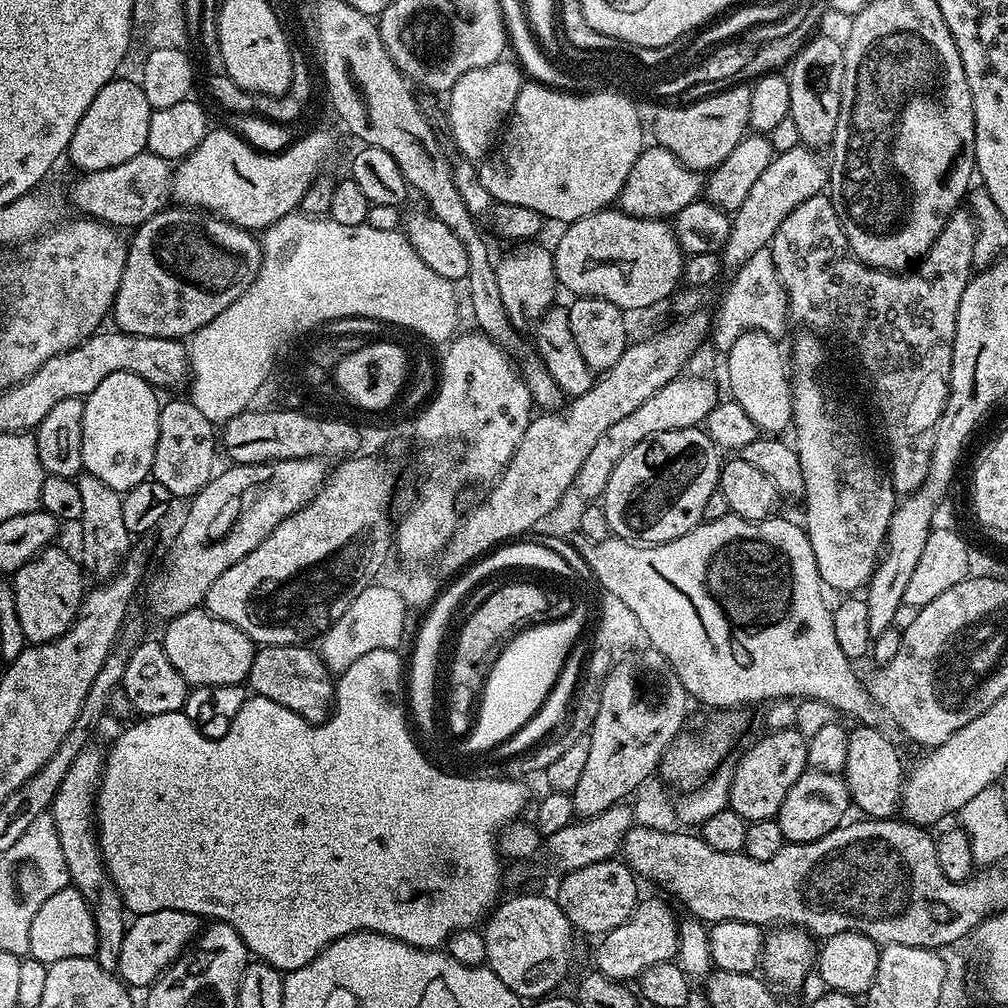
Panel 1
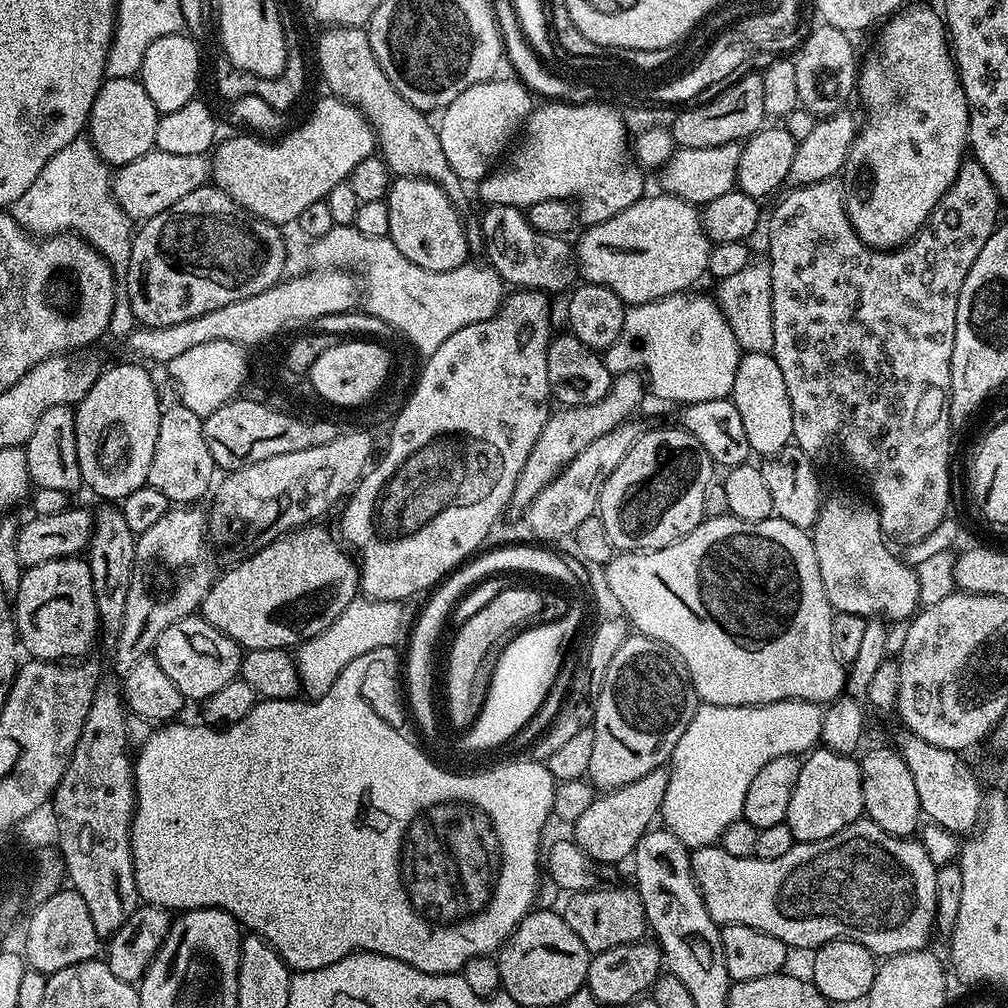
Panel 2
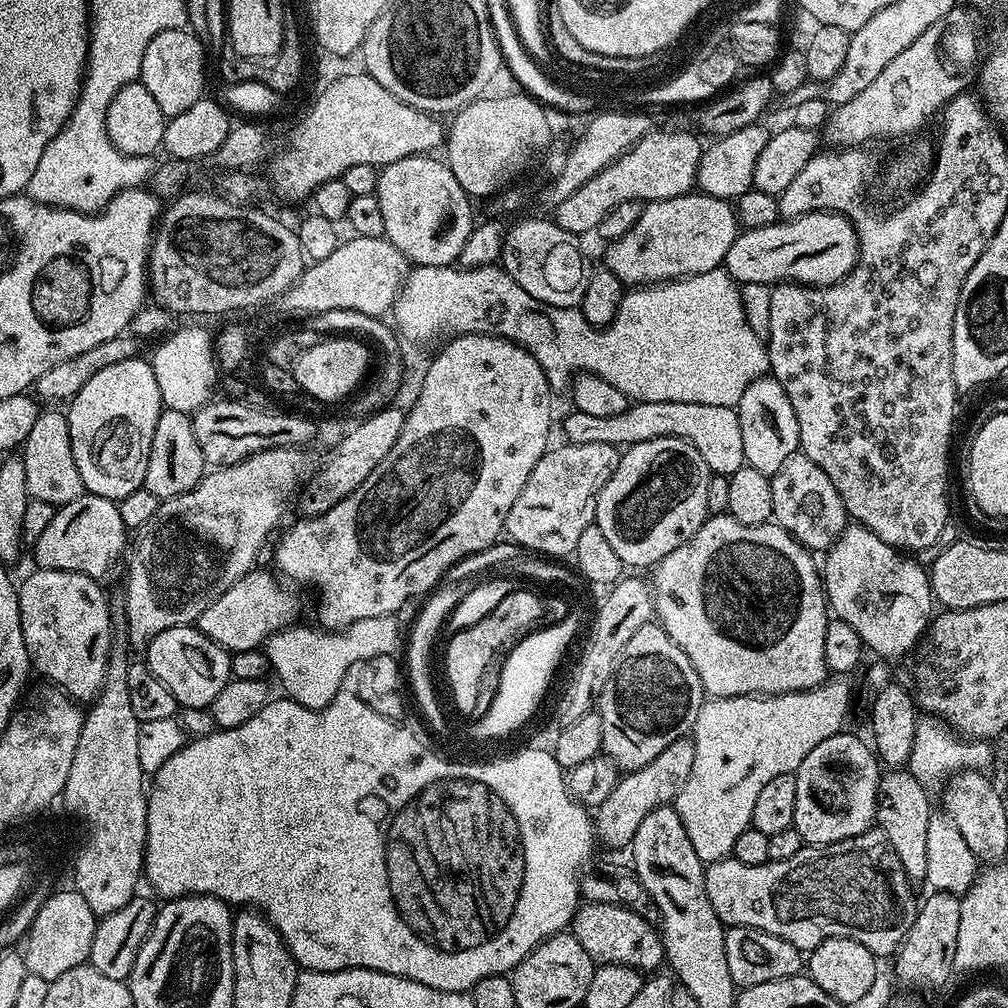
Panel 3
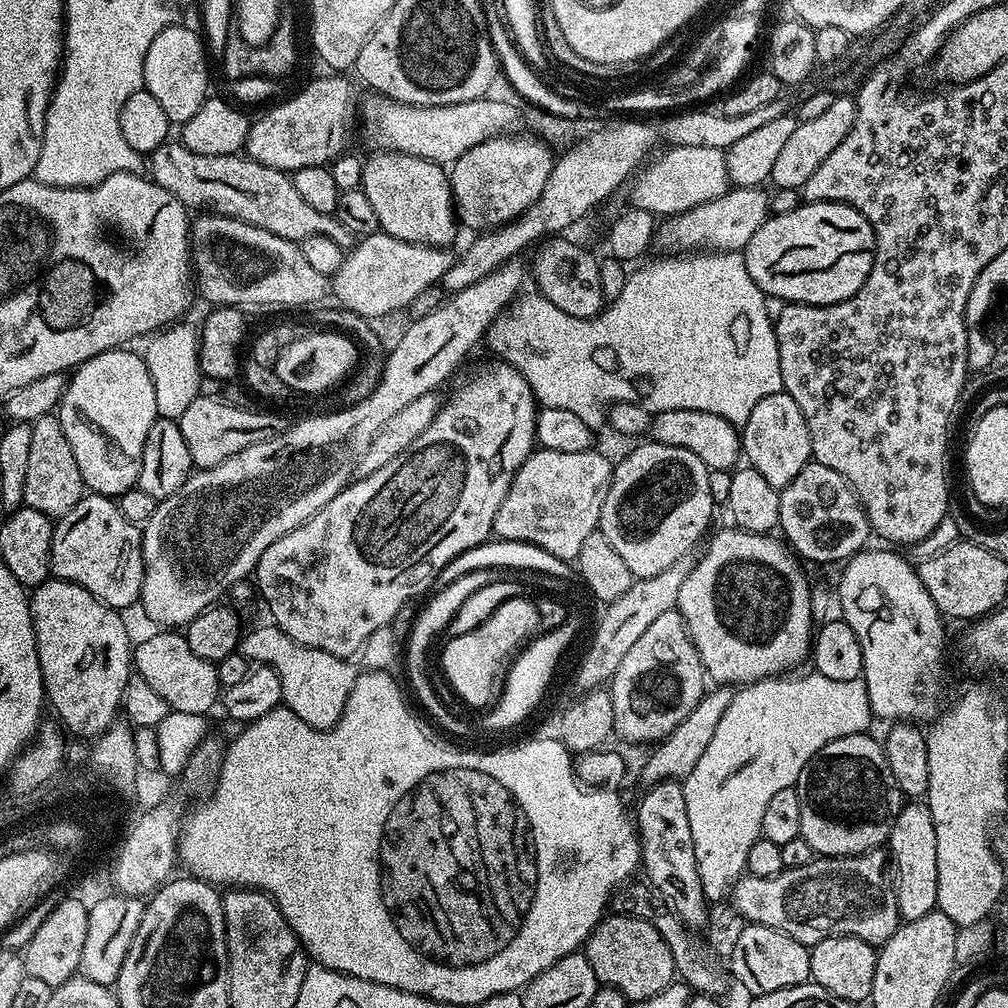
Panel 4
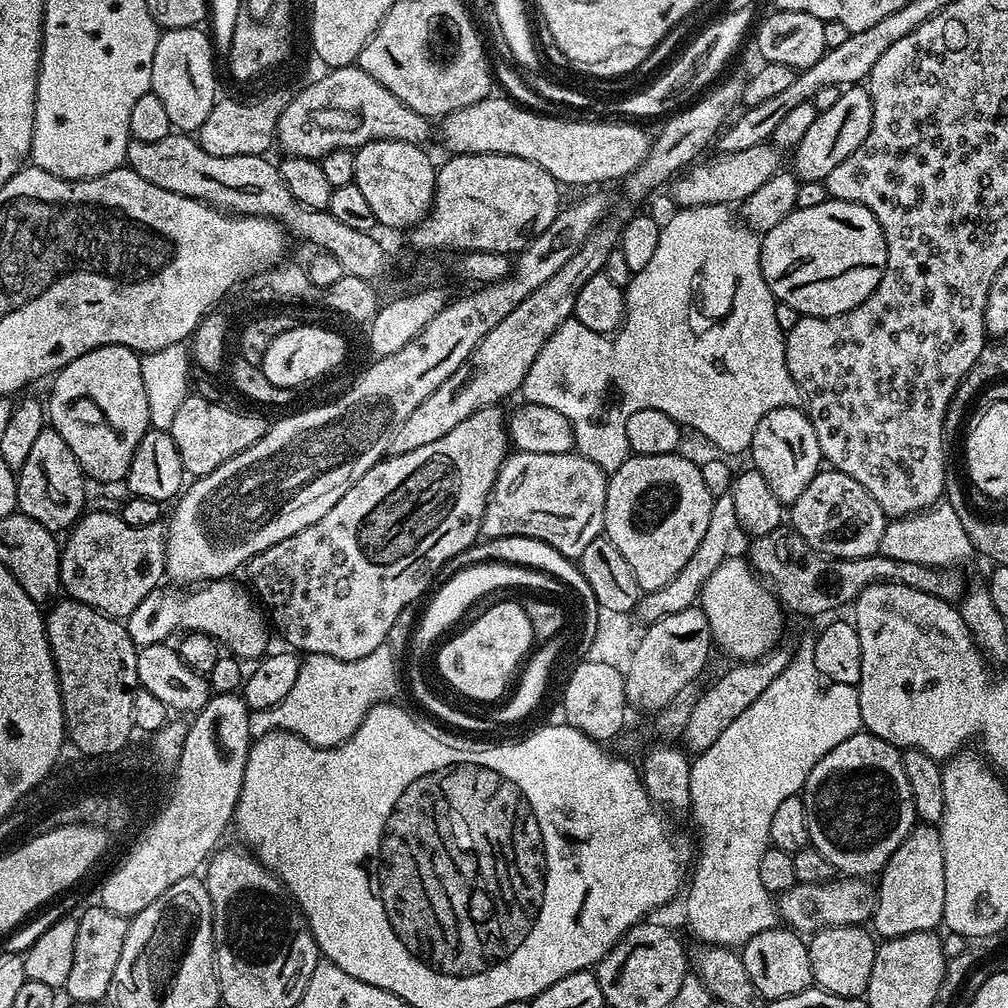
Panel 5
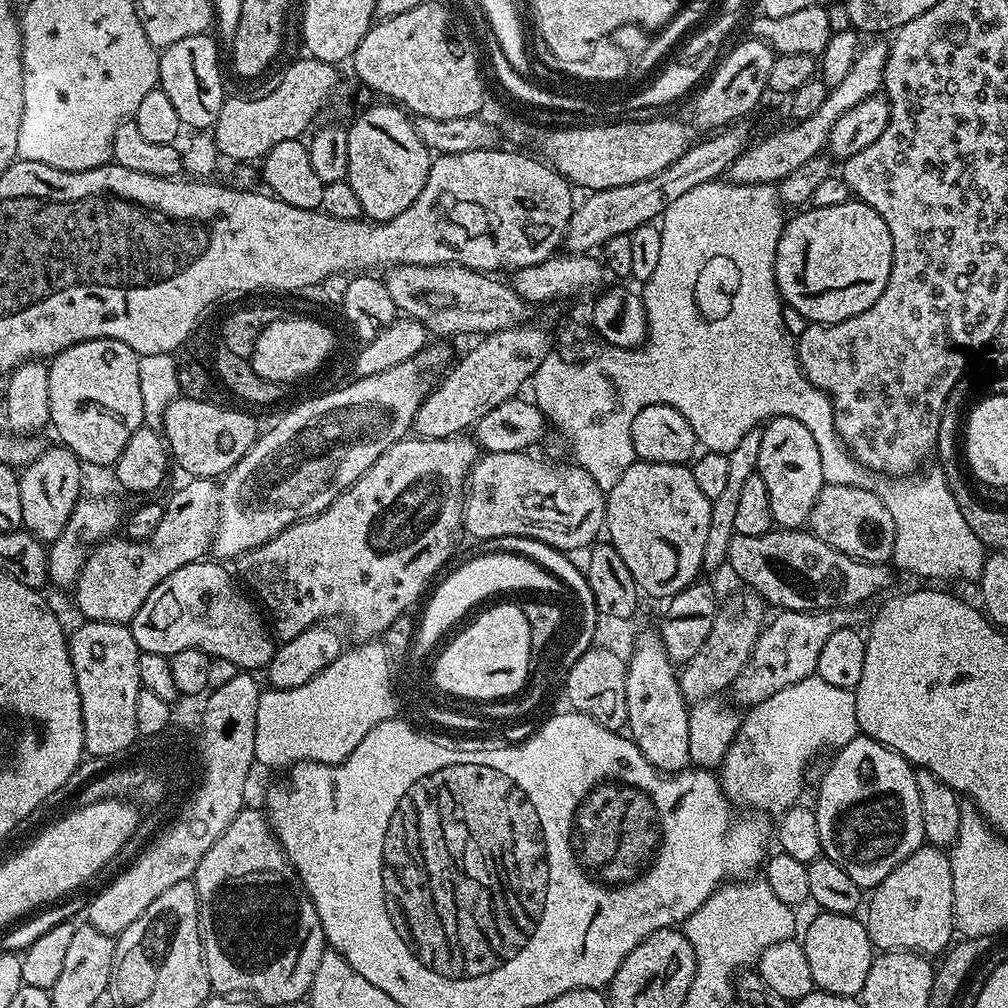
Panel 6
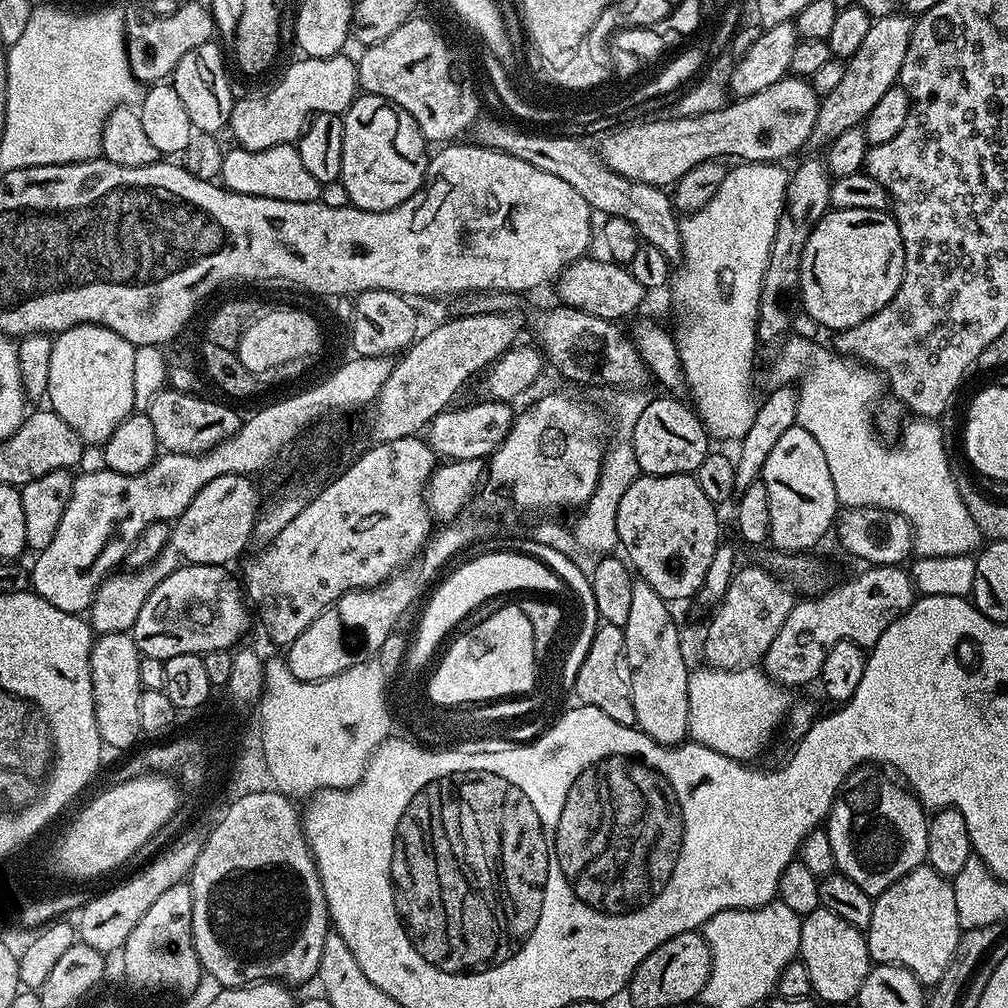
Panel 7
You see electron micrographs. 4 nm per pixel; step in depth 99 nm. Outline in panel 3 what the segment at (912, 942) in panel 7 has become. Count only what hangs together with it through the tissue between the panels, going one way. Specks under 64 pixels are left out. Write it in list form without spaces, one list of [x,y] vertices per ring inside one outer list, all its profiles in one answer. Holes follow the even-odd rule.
[[[888,770],[880,777],[880,793],[876,799],[876,824],[886,834],[890,846],[898,854],[909,880],[926,881],[926,830],[934,815],[928,809],[929,789],[924,788],[907,770]]]

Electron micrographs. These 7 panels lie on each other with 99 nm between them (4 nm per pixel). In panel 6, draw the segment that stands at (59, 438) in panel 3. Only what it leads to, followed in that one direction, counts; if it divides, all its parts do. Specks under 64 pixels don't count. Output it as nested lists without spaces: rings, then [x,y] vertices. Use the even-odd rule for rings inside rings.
[[[63,446],[55,447],[45,447],[44,453],[19,473],[20,493],[22,494],[22,525],[33,536],[37,536],[38,539],[45,542],[58,539],[70,518],[70,514],[76,509],[76,504],[82,499],[82,492],[80,492],[82,461],[69,448]]]

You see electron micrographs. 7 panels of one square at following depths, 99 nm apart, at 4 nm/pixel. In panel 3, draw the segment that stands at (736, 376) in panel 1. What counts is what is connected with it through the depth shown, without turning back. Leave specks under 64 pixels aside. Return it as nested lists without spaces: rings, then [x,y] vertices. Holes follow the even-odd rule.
[[[771,374],[760,376],[748,387],[746,394],[742,394],[738,411],[747,467],[762,470],[762,474],[768,477],[773,476],[800,447],[798,418],[794,414],[794,406],[790,406],[790,398],[786,398],[786,390],[782,390]]]

